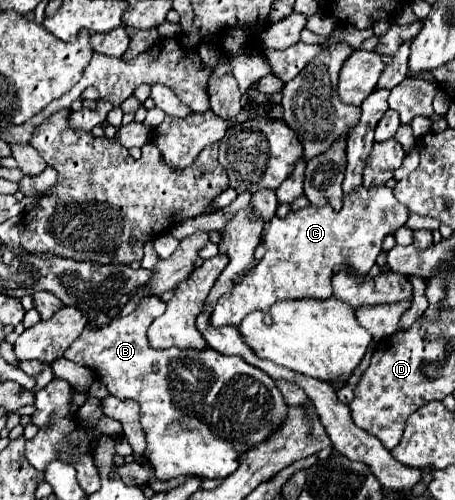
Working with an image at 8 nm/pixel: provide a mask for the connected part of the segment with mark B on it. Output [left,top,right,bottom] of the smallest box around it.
[65,295,287,481]

